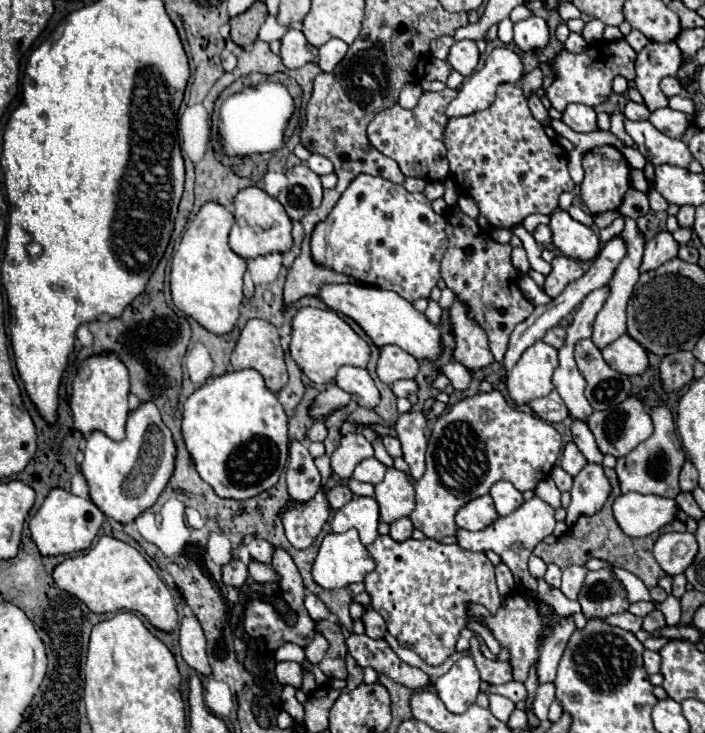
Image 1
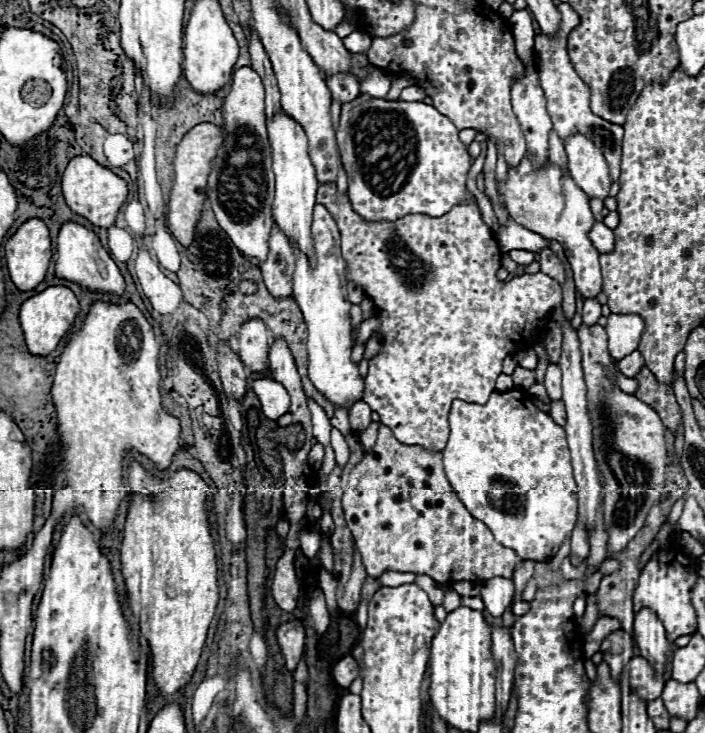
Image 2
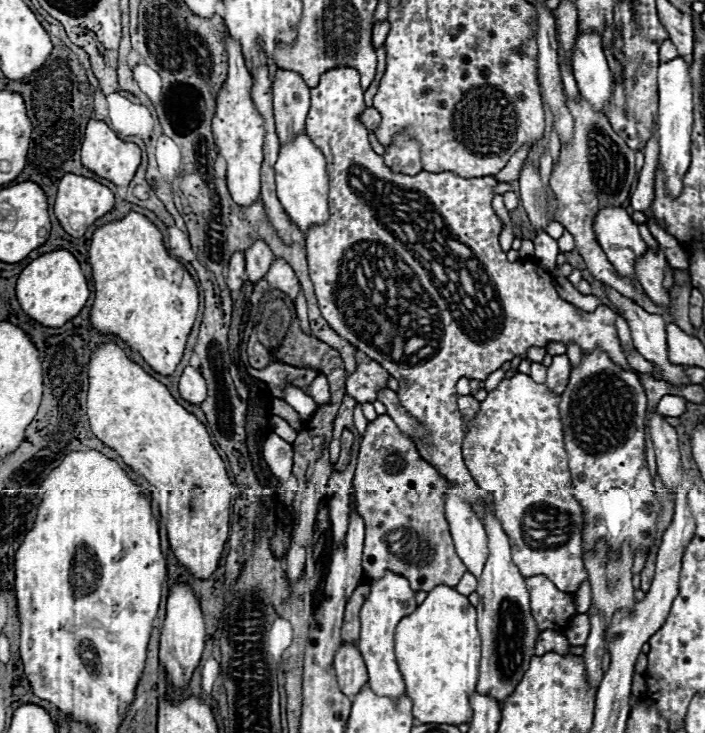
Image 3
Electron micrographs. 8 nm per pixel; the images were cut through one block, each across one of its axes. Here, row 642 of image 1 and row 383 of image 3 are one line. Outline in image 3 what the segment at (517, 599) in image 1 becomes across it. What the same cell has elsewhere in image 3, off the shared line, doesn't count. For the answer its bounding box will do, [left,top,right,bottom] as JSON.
[462,374,588,592]

